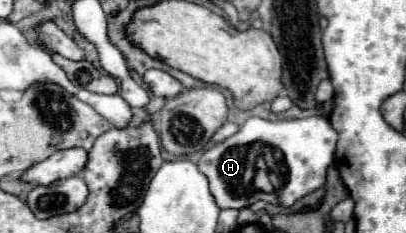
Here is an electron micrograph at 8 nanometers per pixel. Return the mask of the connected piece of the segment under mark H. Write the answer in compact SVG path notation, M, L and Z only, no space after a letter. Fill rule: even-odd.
M313 115L305 119L277 119L277 121L249 117L235 135L227 137L225 141L217 143L213 149L203 153L203 157L199 159L199 171L209 179L211 193L219 209L245 209L257 201L293 207L305 195L325 187L327 169L329 165L335 163L335 143L337 143L337 133L331 127L329 119L323 115ZM255 143L279 149L287 163L287 183L273 193L263 193L253 189L251 173L255 173Z

